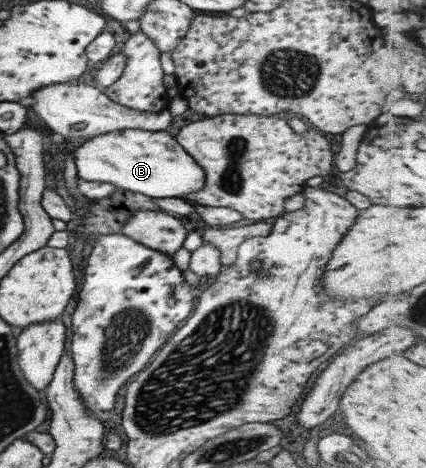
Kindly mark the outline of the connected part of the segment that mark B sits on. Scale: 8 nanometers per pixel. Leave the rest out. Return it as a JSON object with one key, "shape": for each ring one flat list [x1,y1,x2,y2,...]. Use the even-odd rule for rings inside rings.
{"shape":[[120,129,92,135,72,149,72,160,77,177,83,181,108,182,150,198,182,198,182,195,202,190,204,184,202,168,164,130]]}

